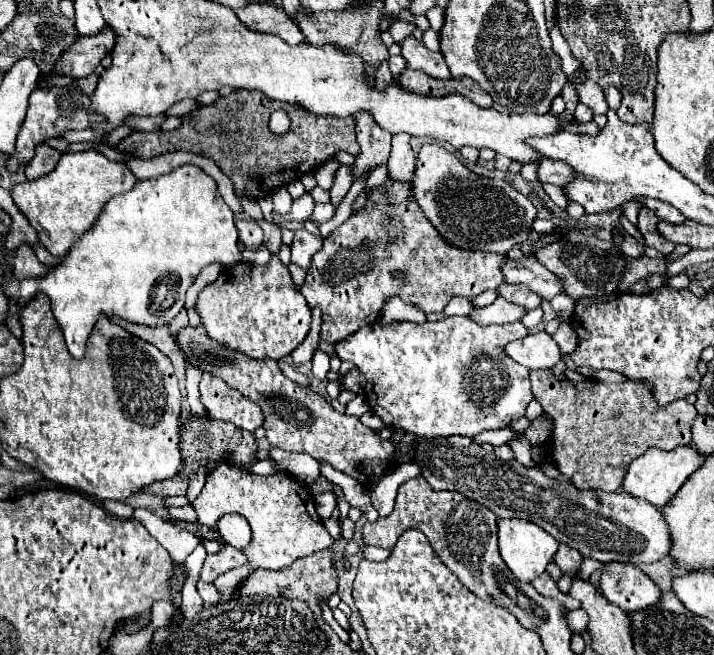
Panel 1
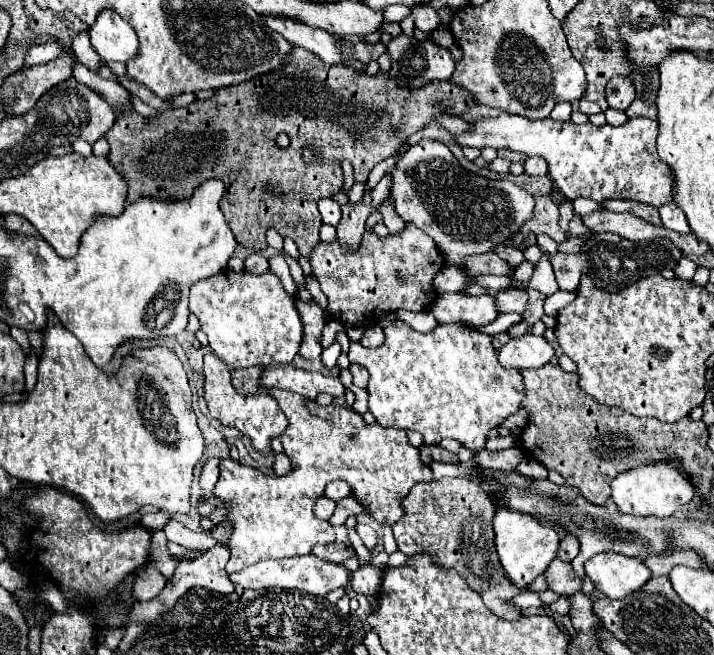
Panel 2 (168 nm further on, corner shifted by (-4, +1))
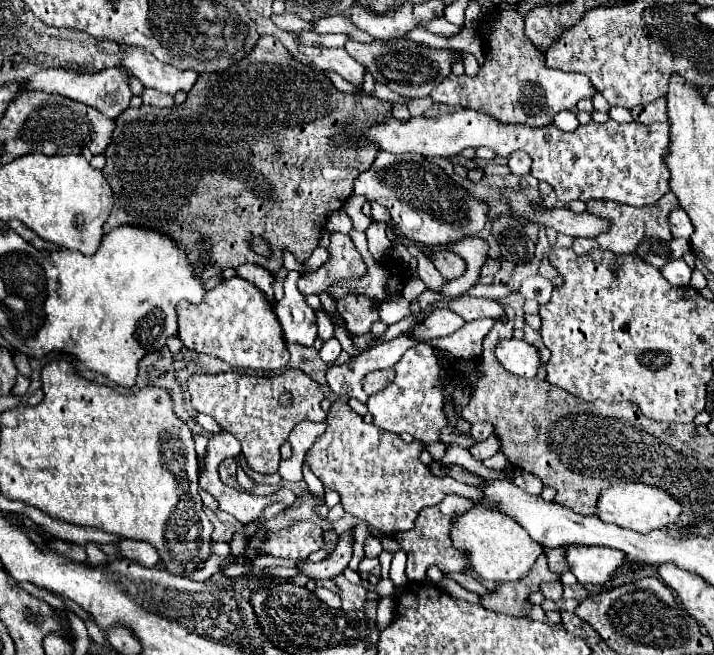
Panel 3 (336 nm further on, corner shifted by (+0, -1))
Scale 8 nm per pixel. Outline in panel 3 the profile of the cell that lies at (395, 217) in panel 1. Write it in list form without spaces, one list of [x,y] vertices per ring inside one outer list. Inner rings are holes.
[[[353,229],[351,239],[355,241],[357,251],[361,253],[367,271],[361,279],[353,281],[353,283],[341,283],[341,287],[331,287],[329,289],[329,297],[331,299],[345,299],[345,295],[349,295],[349,291],[357,291],[357,295],[365,295],[367,299],[373,299],[373,303],[381,303],[389,299],[389,281],[391,279],[399,279],[401,283],[409,281],[411,273],[409,269],[401,263],[401,261],[377,261],[373,259],[373,255],[367,249],[367,237],[365,233],[359,233],[357,229]]]

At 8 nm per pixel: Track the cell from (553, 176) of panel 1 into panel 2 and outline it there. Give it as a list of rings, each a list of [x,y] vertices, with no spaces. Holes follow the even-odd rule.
[[[527,157],[525,163],[523,163],[523,169],[527,175],[547,175],[547,169],[545,169],[545,159],[541,157]]]

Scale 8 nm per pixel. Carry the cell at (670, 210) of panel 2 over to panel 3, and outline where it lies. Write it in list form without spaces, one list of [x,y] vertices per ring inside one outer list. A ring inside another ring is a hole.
[[[677,207],[677,209],[671,211],[671,215],[669,215],[669,227],[671,227],[671,235],[673,237],[689,239],[691,233],[693,233],[691,219],[689,219],[689,215],[681,207]]]

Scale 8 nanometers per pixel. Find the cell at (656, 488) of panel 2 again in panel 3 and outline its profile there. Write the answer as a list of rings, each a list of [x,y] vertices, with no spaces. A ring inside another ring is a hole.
[[[615,483],[613,487],[605,489],[599,495],[599,503],[597,503],[597,515],[601,521],[615,523],[619,527],[627,527],[639,533],[649,533],[653,529],[661,529],[669,523],[675,523],[679,521],[681,513],[683,513],[683,505],[675,501],[667,491],[643,483]]]

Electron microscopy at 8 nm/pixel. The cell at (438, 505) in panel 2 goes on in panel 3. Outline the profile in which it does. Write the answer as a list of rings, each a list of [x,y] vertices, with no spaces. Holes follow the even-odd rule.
[[[447,495],[437,505],[425,507],[425,511],[419,513],[417,523],[411,531],[393,535],[393,539],[407,553],[407,577],[411,581],[423,581],[429,565],[437,565],[443,573],[467,573],[469,571],[469,559],[465,559],[465,555],[461,555],[461,551],[457,551],[457,547],[453,547],[449,531],[451,531],[453,519],[457,519],[457,515],[463,515],[471,507],[473,507],[473,503],[469,503],[469,499],[465,499],[465,497]]]

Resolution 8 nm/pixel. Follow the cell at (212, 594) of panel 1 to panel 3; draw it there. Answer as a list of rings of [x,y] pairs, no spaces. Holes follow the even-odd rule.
[[[345,531],[341,535],[341,541],[339,545],[335,547],[335,551],[317,561],[317,563],[311,563],[311,561],[303,561],[297,565],[299,573],[303,573],[305,577],[313,579],[313,581],[319,581],[319,579],[335,579],[337,575],[343,575],[343,571],[347,569],[347,563],[351,559],[351,531]]]

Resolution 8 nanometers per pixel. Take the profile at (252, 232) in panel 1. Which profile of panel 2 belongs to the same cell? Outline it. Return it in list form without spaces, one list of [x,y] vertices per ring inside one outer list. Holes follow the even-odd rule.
[[[253,253],[253,255],[249,255],[249,257],[245,259],[245,269],[247,269],[249,273],[253,273],[253,275],[261,275],[261,273],[269,271],[269,263],[267,263],[267,259],[261,257],[259,253]]]

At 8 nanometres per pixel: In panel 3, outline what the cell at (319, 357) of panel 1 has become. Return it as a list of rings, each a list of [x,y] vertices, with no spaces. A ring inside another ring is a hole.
[[[331,337],[329,341],[325,341],[323,349],[319,351],[319,355],[321,355],[321,359],[325,363],[333,363],[339,357],[339,353],[341,353],[341,343],[335,337]]]

